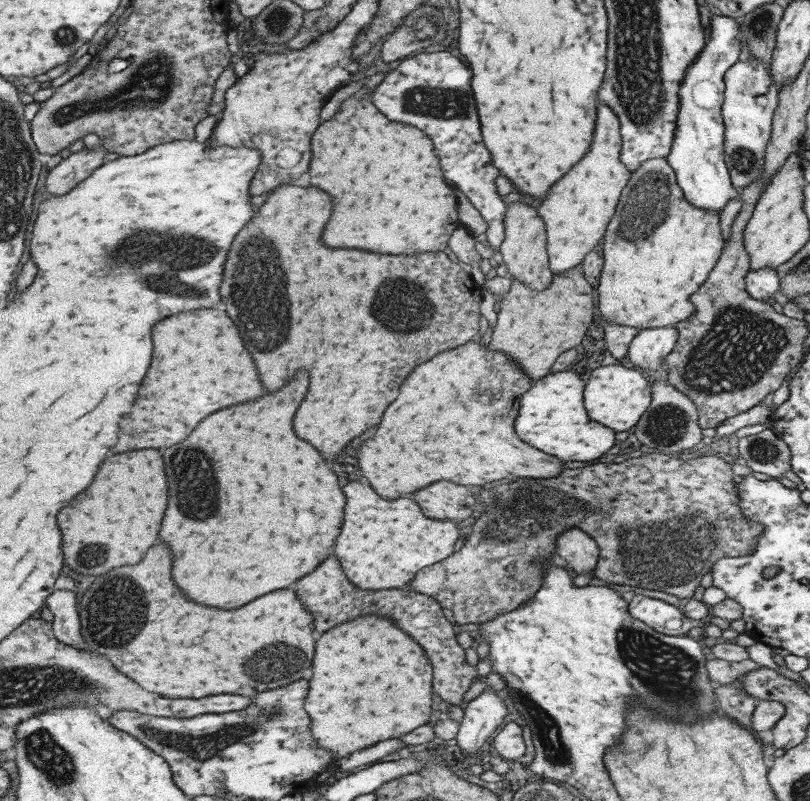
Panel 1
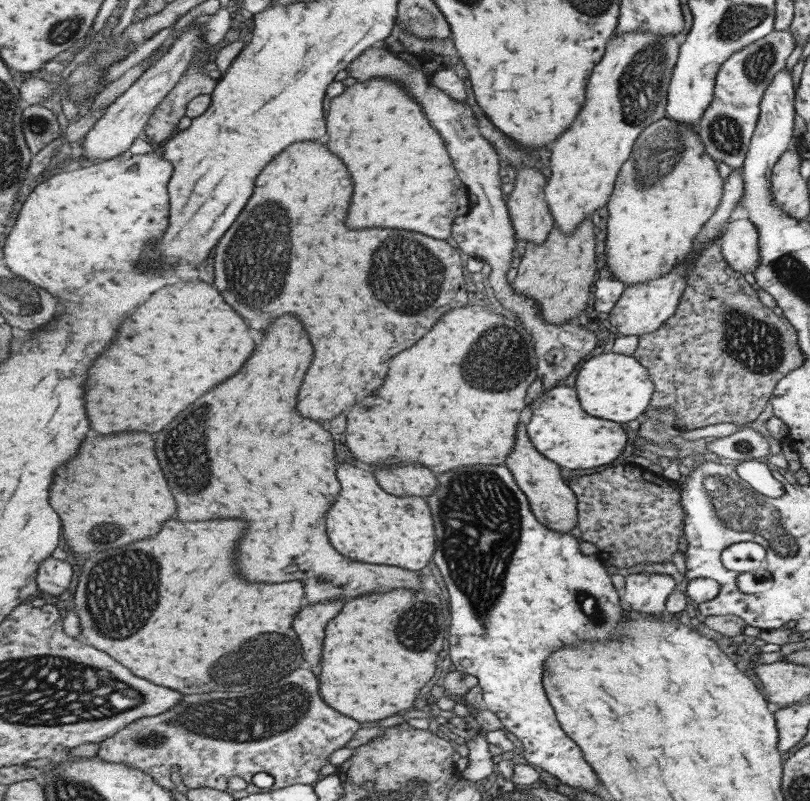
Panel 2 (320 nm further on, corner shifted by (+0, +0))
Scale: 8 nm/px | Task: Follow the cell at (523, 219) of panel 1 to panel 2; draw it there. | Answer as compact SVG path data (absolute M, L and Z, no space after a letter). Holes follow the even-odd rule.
M527 167L516 170L512 183L513 189L508 194L506 207L511 226L514 230L513 238L515 240L533 242L533 244L541 244L547 238L547 233L554 224L544 195L546 178L541 175L539 169Z

